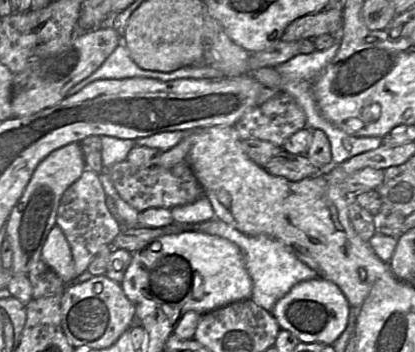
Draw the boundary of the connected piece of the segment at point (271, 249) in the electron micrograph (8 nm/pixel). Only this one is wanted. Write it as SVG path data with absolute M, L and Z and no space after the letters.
M217 218L191 225L191 227L197 231L226 238L240 248L245 267L253 283L251 300L270 313L276 302L284 297L294 285L319 277L315 270L298 259L284 243L267 235L247 235Z

